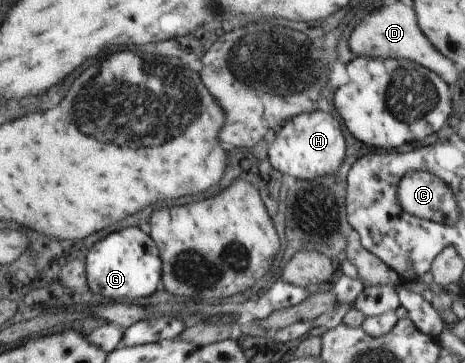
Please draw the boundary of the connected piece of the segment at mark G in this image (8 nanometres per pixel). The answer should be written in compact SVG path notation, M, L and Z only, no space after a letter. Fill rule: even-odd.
M125 228L112 232L96 242L89 252L85 252L88 290L100 295L102 301L137 300L155 294L162 289L164 278L164 260L160 247L155 244L151 234L145 234L141 228Z

